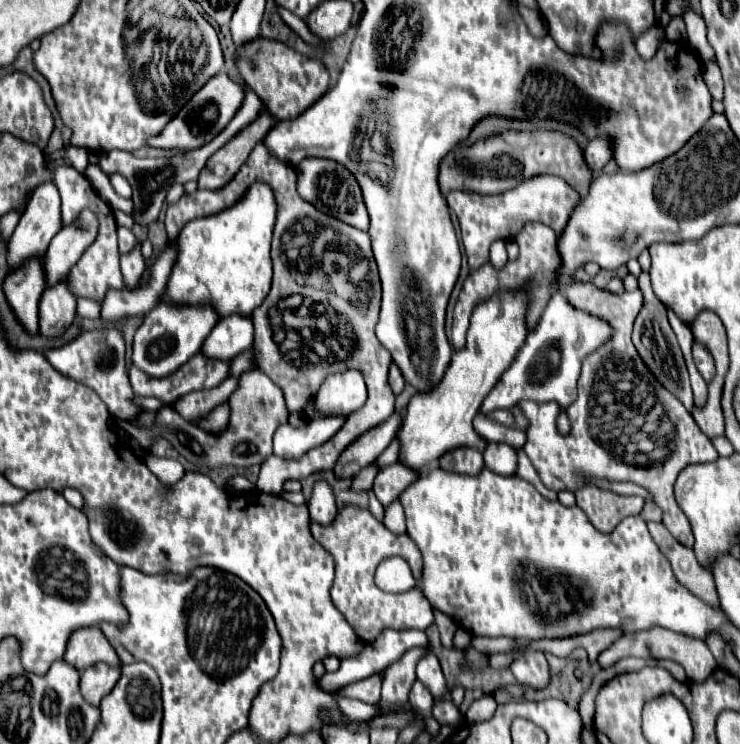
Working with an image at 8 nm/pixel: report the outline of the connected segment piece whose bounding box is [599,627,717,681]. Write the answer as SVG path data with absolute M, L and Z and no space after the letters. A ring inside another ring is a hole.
M653 627L641 633L625 633L621 639L617 639L607 651L603 651L599 655L599 665L601 667L609 667L615 665L619 659L623 657L643 657L643 659L673 659L677 663L681 663L687 671L687 677L693 681L705 679L711 675L711 671L717 667L717 661L713 661L713 655L707 647L705 641L693 641L693 637L685 637L681 633L673 633L669 629L661 629L661 627Z

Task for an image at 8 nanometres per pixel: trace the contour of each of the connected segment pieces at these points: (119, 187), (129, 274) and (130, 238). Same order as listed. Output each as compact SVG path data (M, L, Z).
M114 173L110 176L110 182L118 195L123 198L132 196L132 188L129 182L119 173Z
M139 243L129 253L121 255L121 271L123 271L123 277L127 279L125 283L129 287L133 287L135 281L139 281L139 277L143 273L143 267L145 267L145 259L141 255L141 245Z
M118 227L118 247L121 253L125 253L125 251L129 251L131 247L133 247L133 243L135 243L135 235L133 235L130 229L127 227Z

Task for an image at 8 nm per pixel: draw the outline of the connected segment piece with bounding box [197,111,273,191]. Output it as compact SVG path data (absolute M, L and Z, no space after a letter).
M265 111L249 127L239 131L227 145L223 145L217 153L213 153L199 175L199 181L197 181L199 189L217 191L225 187L229 179L237 175L239 167L245 163L253 147L263 141L271 125L273 125L273 117Z

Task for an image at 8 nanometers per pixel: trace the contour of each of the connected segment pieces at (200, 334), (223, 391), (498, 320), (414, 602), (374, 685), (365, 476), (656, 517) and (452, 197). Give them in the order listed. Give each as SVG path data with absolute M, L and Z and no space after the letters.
M157 305L151 309L133 339L133 365L147 373L149 377L167 377L177 371L185 361L195 355L205 337L211 333L219 321L217 313L211 307L175 307L175 305Z
M227 377L221 385L213 387L213 389L203 389L203 391L193 391L189 395L179 397L173 403L173 409L187 421L191 419L199 419L201 415L205 415L207 411L211 411L213 407L217 407L219 403L227 401L229 395L235 391L237 387L237 377Z
M497 291L497 295L475 307L467 331L465 349L453 353L453 361L437 389L413 395L405 409L403 423L397 433L397 439L401 443L401 463L409 465L415 471L423 471L431 463L439 461L443 453L459 447L473 447L481 453L485 451L487 441L473 429L473 417L479 413L485 395L493 389L503 371L513 363L519 347L525 341L525 311L527 297L511 291Z
M349 505L335 521L327 527L311 523L313 537L333 555L335 559L335 581L331 587L331 599L335 607L345 615L345 619L355 627L359 639L375 641L381 635L383 627L387 629L421 629L425 631L433 623L433 609L419 587L413 587L403 593L387 593L375 585L375 569L381 561L389 557L403 557L415 579L421 579L423 561L417 545L407 535L395 535L385 529L367 509Z
M375 673L373 677L367 677L365 681L355 681L351 685L345 685L337 689L337 697L351 697L351 699L361 699L367 703L377 703L381 699L381 683L383 683L383 673Z
M371 463L371 465L367 465L365 469L361 469L355 477L353 477L353 481L351 481L351 491L355 491L355 493L359 493L359 491L369 491L371 489L371 485L373 485L373 479L375 479L375 475L377 475L377 467L375 467L375 463Z
M647 501L643 511L639 513L645 521L661 521L661 509L653 503L653 501Z
M537 175L525 179L515 189L501 194L482 195L477 192L453 191L447 195L446 200L451 212L459 219L461 239L469 267L477 269L489 261L491 243L509 237L515 239L527 221L541 221L549 225L557 235L561 235L565 231L565 225L569 223L573 209L577 207L577 201L581 201L581 195L575 189L571 189L571 185L561 181L561 177Z

